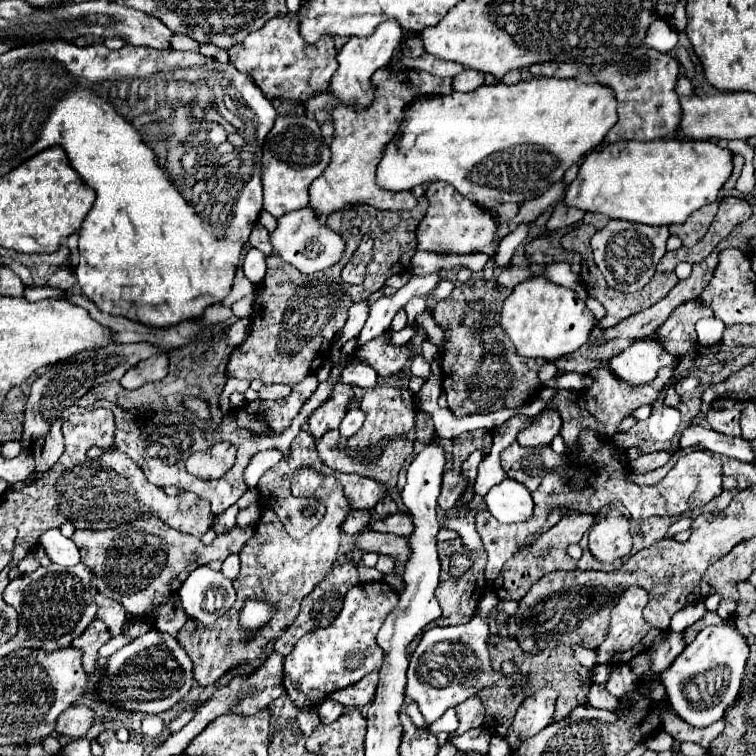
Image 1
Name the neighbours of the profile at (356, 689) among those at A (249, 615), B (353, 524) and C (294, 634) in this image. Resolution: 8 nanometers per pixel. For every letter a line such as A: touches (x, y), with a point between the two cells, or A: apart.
A: apart
B: apart
C: apart

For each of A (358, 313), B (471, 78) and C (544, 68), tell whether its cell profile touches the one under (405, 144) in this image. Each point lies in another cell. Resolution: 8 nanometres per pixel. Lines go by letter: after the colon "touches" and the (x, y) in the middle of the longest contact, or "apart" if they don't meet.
A: apart
B: touches (468, 91)
C: touches (543, 76)

